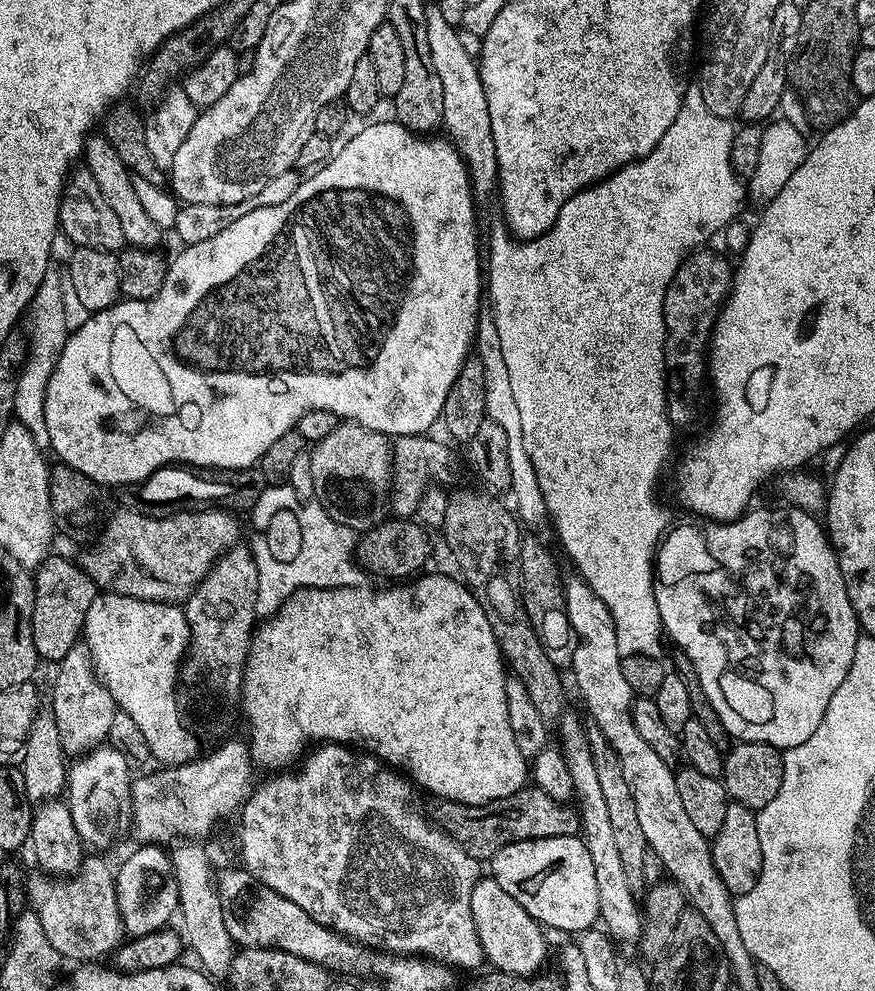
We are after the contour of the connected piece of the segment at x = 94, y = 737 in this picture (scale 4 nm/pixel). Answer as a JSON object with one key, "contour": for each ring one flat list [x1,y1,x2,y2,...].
{"contour":[[77,646,66,654,66,658,59,661,56,672,56,681,52,684,52,705,50,711,57,720,58,733,61,734,61,746,69,757,76,758,81,754,87,754,103,745,109,739,114,716,118,711,110,690,96,675,96,669,92,667,92,656,87,647]]}

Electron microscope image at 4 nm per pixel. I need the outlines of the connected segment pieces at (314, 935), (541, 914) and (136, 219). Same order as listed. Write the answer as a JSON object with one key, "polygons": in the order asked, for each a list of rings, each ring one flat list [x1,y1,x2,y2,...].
{"polygons":[[[247,870,224,872,218,876,218,891,226,930,233,945,240,948,280,948,283,952,306,958,310,962,328,969,329,973,344,972,348,968,348,956,361,955,359,943,335,932,333,928,322,926,302,906,294,906,290,898,282,898,265,884,255,880]],[[579,835,523,840,507,844,496,851,496,855,490,861,490,867,492,867,490,876,498,882,498,886,506,894,510,894,514,902,545,929,557,928,560,932,579,934,588,931,597,923,600,907,598,882,594,878,594,862,590,862,590,850,586,850]],[[92,134,84,141,83,163,88,163,87,175,98,182,98,190,102,190,102,198,110,202,110,210,114,210,114,215,118,217,118,222,122,226,125,245,134,248,155,249,156,243,162,236,162,230,154,222,150,208,144,205,142,197,136,193,137,181,132,172,123,164,114,146,104,134]]]}

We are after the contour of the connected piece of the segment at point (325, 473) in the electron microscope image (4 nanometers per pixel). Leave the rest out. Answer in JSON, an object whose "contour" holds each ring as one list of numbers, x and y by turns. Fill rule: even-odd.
{"contour":[[340,422,337,423,334,430,330,430,330,434,326,434,326,438,317,440,311,445,310,453,310,475,313,479,315,503,320,504,326,510,326,514,330,514,330,518,334,518,334,522,338,522,342,526,350,526,356,533,363,534,385,519,386,513,384,513,384,508,382,505,376,504,376,499,378,499,379,496,387,497,392,486,392,445,389,437,385,436,383,432,375,432,361,424]]}

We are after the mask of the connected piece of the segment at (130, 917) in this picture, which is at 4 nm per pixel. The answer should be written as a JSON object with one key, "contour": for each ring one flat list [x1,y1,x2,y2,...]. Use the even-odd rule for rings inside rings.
{"contour":[[140,846,137,852,132,852,120,864,120,869,115,869,116,897,118,910,124,923,124,931,129,937,148,935,163,929,171,916,177,915,180,906,180,883,176,881,176,871,172,868,171,855,160,846]]}

